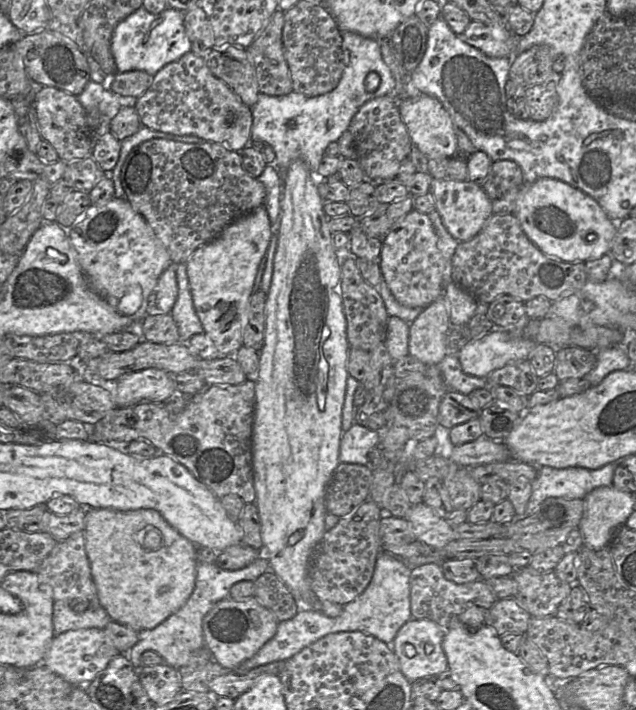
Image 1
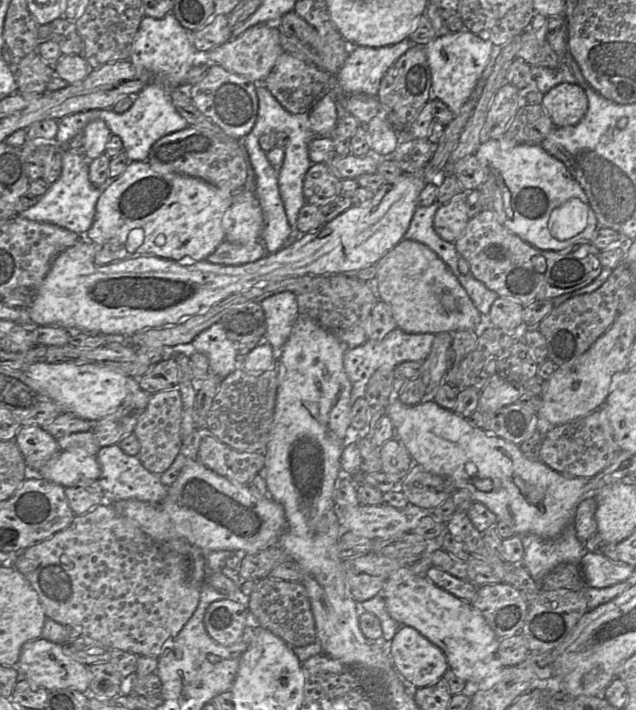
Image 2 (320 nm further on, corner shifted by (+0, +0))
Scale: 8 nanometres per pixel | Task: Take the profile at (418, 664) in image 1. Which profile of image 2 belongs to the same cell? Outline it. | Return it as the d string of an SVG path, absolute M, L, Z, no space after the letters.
M400 625L390 650L395 669L412 687L432 685L449 669L441 649L410 626Z

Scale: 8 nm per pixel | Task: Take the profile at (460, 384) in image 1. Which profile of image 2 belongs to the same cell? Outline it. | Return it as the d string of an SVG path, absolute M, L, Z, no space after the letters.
M396 327L381 340L367 340L360 346L348 348L343 356L343 365L352 385L352 405L355 400L365 396L367 383L377 369L394 370L405 361L423 362L430 353L434 337L432 333L406 333Z

